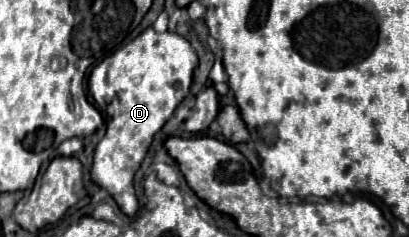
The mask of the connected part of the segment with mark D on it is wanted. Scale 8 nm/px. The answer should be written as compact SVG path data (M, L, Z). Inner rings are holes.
M147 28L133 42L105 58L89 76L89 93L107 126L103 140L95 148L91 178L115 198L123 214L129 217L135 216L140 209L133 176L153 142L153 136L189 94L195 68L197 54L183 36L173 32L159 34L153 28Z

